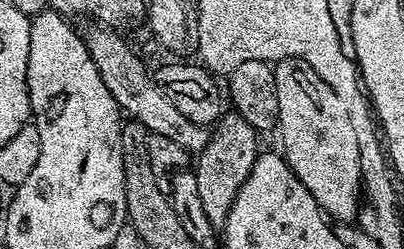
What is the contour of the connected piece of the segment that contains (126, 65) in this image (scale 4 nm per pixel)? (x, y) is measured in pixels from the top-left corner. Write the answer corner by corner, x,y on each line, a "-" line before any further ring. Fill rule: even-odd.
97,23
88,26
84,31
84,40
92,59
96,63
96,71
100,71
100,79
104,79
104,87
112,91
112,99
116,99
119,109
127,118
138,121
146,128
147,133
159,133
167,139
172,139
184,151
196,155
206,146
210,139
211,130
204,125
192,123
188,115
184,115
165,95
163,86
155,81
153,76
146,73
146,65
134,54
134,49
125,41
117,30
109,25

